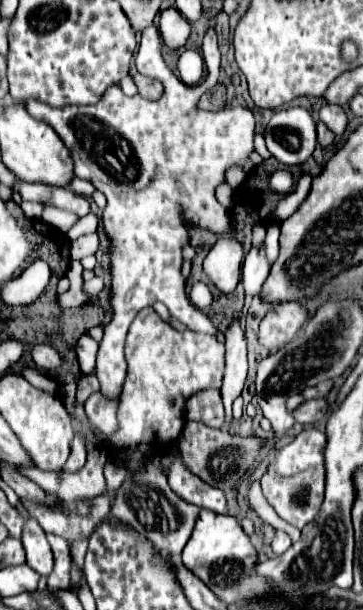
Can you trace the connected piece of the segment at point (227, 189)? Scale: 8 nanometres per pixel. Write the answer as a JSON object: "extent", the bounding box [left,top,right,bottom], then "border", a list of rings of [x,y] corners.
{"extent":[215,183,234,210],"border":[[[223,183],[218,186],[215,194],[220,195],[220,203],[227,210],[230,210],[232,208],[234,190],[227,183]]]}

